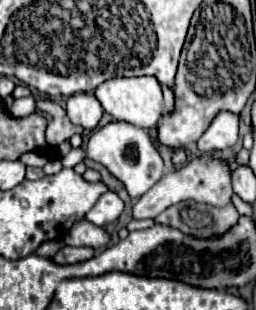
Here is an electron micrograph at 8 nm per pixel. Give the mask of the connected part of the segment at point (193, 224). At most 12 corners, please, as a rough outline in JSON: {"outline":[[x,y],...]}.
{"outline":[[209,203],[167,207],[155,223],[195,237],[215,237],[233,227],[239,213]]}

